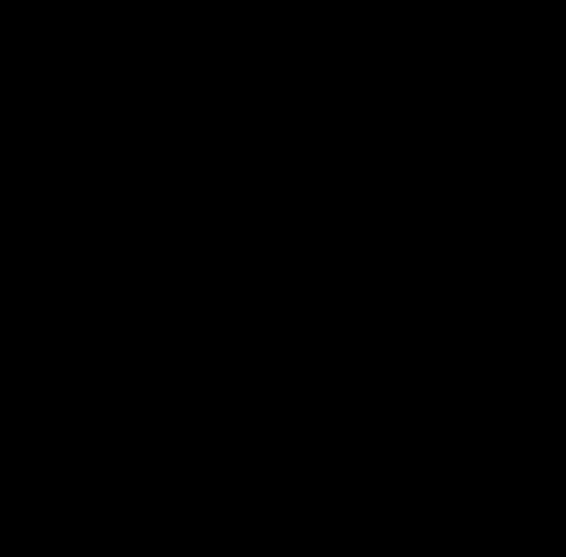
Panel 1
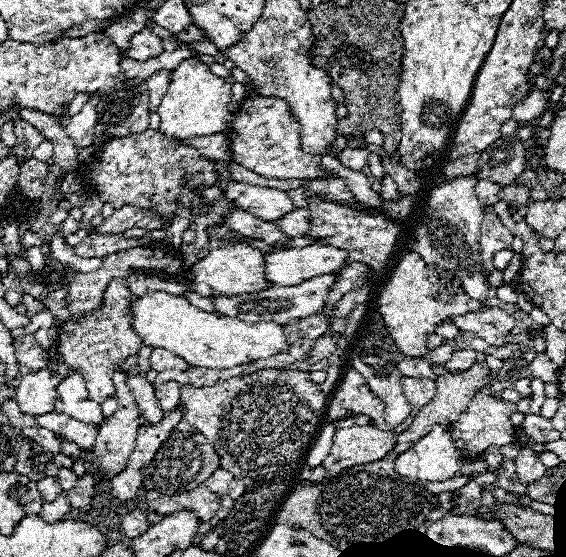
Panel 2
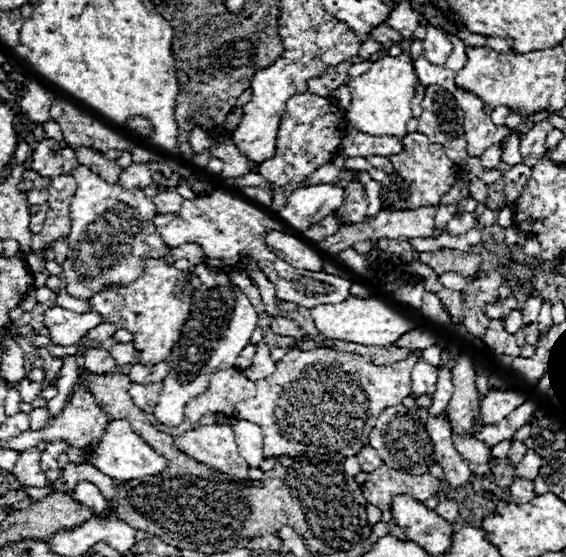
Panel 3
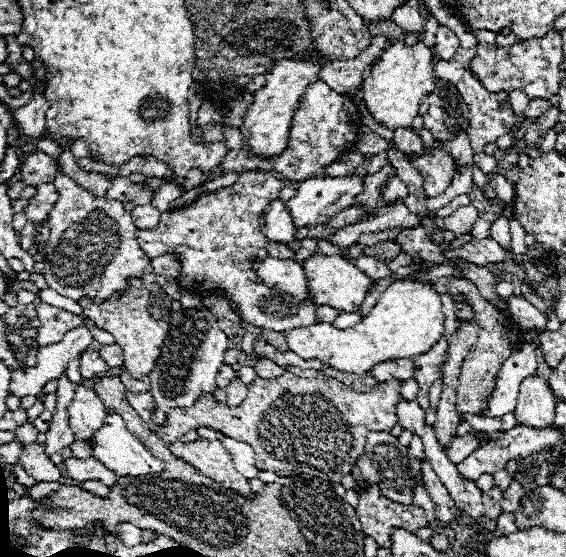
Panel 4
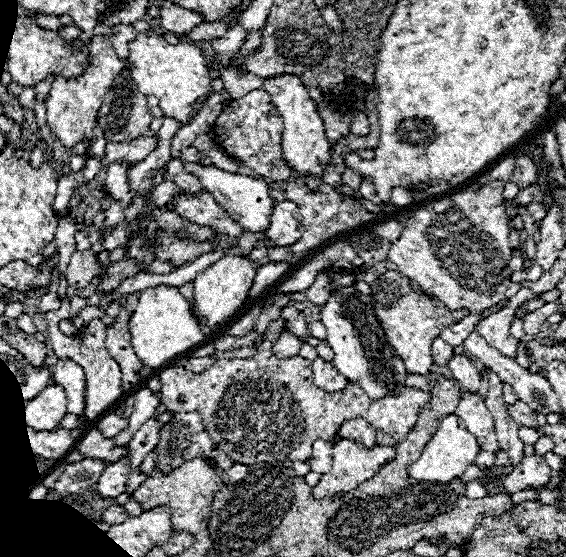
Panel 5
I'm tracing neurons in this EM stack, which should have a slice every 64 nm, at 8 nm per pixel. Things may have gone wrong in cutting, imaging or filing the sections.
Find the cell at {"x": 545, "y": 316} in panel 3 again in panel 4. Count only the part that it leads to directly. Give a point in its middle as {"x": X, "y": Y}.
{"x": 565, "y": 310}

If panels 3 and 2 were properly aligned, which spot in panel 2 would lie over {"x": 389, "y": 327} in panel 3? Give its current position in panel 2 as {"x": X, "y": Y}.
{"x": 196, "y": 350}

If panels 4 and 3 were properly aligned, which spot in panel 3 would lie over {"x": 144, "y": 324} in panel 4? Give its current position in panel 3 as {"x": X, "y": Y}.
{"x": 165, "y": 313}

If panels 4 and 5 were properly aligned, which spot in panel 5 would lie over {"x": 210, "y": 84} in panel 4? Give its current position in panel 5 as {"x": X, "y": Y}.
{"x": 359, "y": 99}

